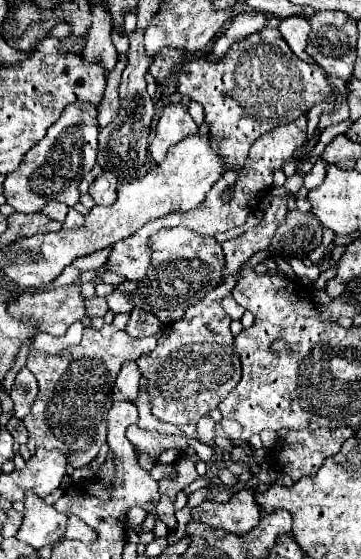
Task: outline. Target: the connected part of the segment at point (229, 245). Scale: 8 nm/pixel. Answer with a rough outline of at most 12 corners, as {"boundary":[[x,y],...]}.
{"boundary":[[273,198],[263,220],[239,238],[221,242],[223,278],[269,246],[287,216],[287,200]]}

